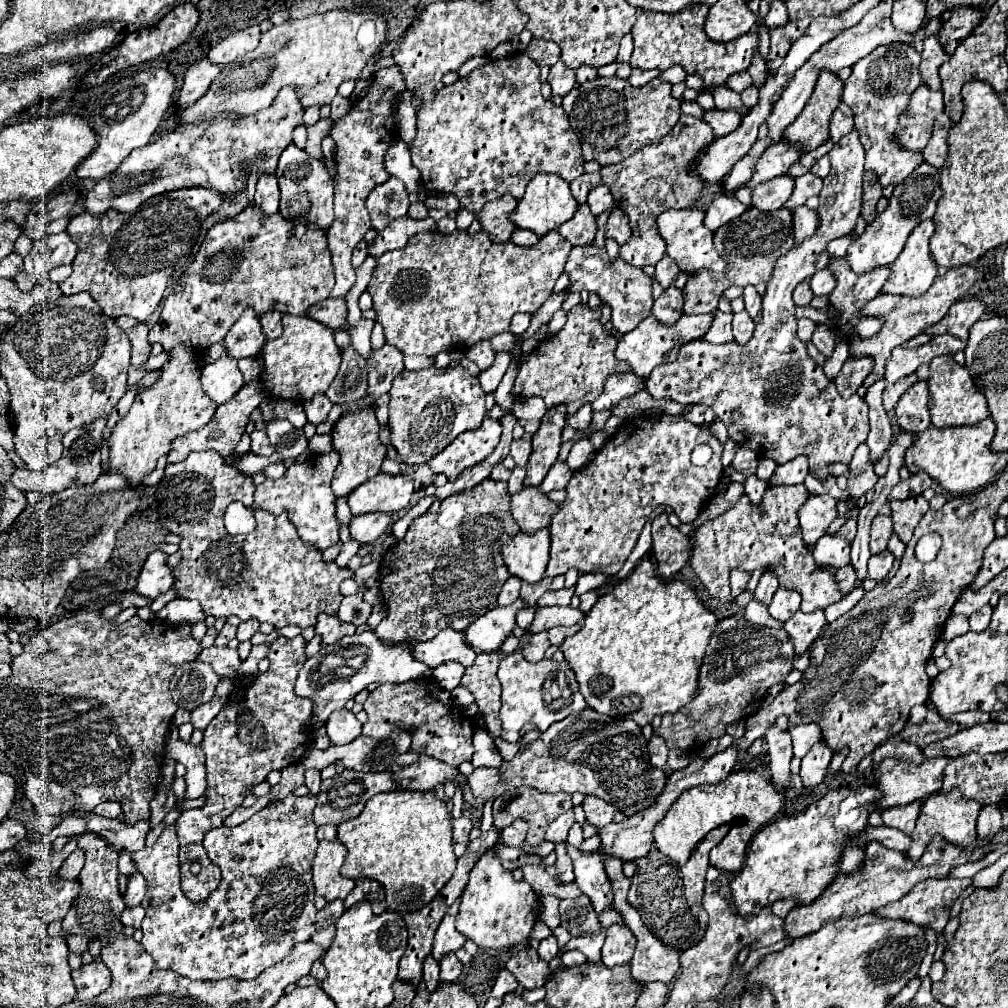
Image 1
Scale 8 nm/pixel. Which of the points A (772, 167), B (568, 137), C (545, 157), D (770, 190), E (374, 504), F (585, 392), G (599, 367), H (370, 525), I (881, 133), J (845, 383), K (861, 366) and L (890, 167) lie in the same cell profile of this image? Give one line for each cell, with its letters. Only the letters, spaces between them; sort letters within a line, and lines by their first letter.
A
B C
D
E
F G
H
I L
J K

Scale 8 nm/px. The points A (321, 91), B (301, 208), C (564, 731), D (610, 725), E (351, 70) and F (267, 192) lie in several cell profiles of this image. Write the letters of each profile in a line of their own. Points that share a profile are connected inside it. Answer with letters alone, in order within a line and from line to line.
A E
B
C D
F

